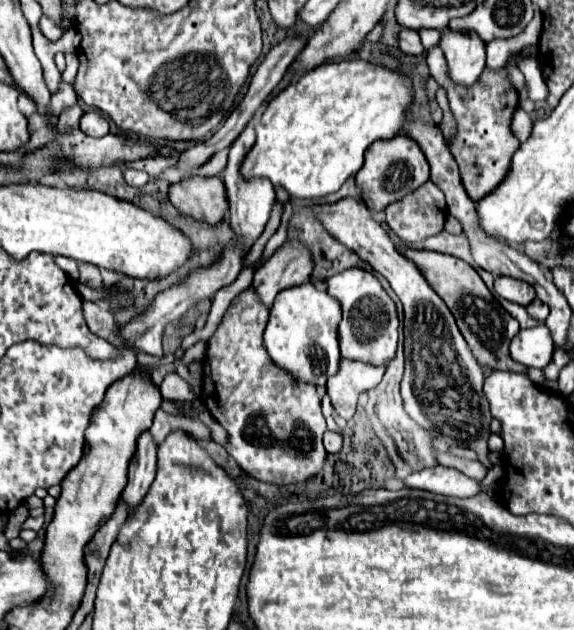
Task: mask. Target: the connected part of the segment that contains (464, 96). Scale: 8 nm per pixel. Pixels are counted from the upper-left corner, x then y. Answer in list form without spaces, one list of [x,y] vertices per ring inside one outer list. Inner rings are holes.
[[[439,44],[427,52],[427,64],[437,84],[447,90],[451,112],[459,124],[459,136],[455,136],[455,140],[449,142],[449,148],[459,164],[463,186],[467,188],[467,194],[473,200],[479,200],[487,192],[491,192],[491,188],[495,188],[499,180],[503,180],[511,156],[519,148],[519,140],[513,136],[509,128],[511,116],[519,106],[517,90],[507,80],[507,68],[499,72],[491,72],[489,68],[485,68],[483,76],[471,88],[455,88],[447,80],[447,62]]]

